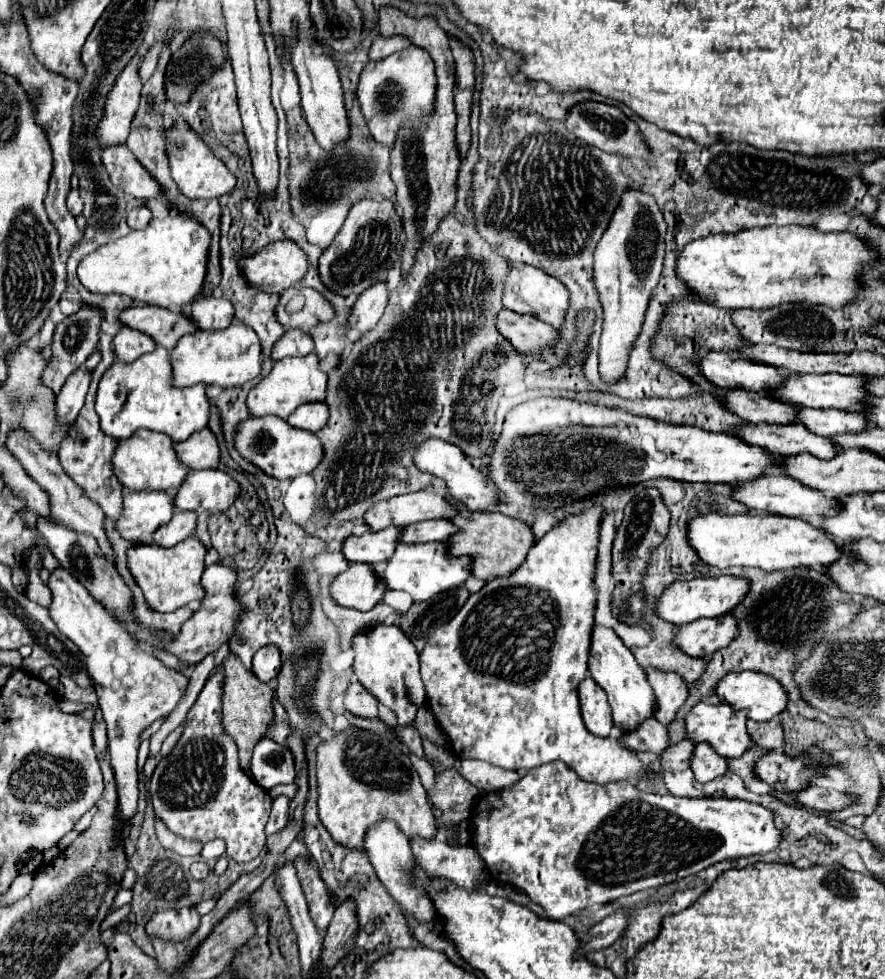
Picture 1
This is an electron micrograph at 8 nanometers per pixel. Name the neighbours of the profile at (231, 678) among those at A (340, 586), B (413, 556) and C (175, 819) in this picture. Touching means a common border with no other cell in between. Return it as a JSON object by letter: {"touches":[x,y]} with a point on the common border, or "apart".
{"A":"apart","B":"apart","C":{"touches":[222,724]}}

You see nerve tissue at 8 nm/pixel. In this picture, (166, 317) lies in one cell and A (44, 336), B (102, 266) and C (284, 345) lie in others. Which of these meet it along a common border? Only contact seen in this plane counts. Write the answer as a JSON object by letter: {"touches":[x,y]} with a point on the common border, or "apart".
{"A":"apart","B":{"touches":[159,306]},"C":"apart"}

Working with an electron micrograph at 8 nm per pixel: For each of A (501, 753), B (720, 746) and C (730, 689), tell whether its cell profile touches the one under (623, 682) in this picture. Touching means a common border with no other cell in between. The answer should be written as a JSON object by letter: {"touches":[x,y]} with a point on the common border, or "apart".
{"A":{"touches":[589,649]},"B":"apart","C":"apart"}

